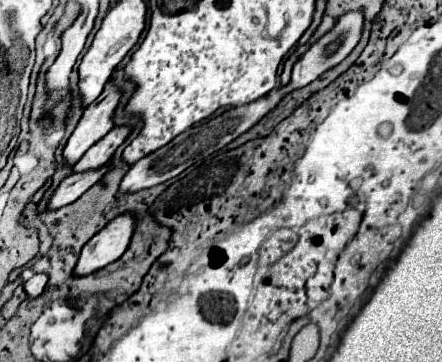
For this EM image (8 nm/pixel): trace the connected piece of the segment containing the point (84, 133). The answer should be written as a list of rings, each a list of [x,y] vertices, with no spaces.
[[[107,82],[99,98],[95,98],[83,112],[83,118],[79,120],[75,132],[71,134],[63,156],[69,166],[73,166],[97,140],[101,140],[111,128],[113,128],[113,116],[115,108],[121,100],[121,90]]]

